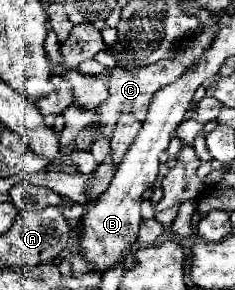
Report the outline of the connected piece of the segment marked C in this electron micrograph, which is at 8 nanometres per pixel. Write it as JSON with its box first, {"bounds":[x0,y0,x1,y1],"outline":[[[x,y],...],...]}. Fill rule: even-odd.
{"bounds":[91,48,187,140],"outline":[[[183,48],[179,50],[179,56],[175,60],[161,60],[159,64],[147,66],[147,68],[139,68],[139,70],[113,70],[109,76],[109,98],[97,108],[99,112],[99,120],[91,122],[91,126],[101,126],[101,128],[109,128],[103,130],[101,136],[111,140],[111,128],[115,126],[115,122],[119,120],[121,112],[131,112],[139,122],[143,122],[143,116],[147,116],[147,104],[151,102],[151,96],[163,88],[163,84],[171,84],[171,80],[177,80],[183,70],[187,70],[187,62],[185,62],[185,54],[181,54]]]}

